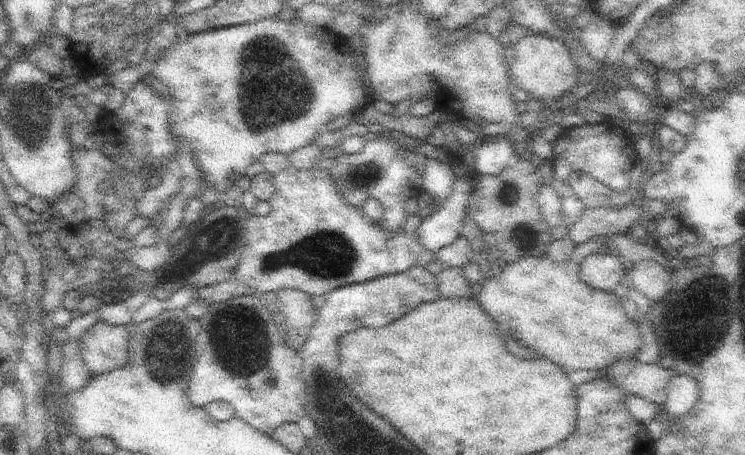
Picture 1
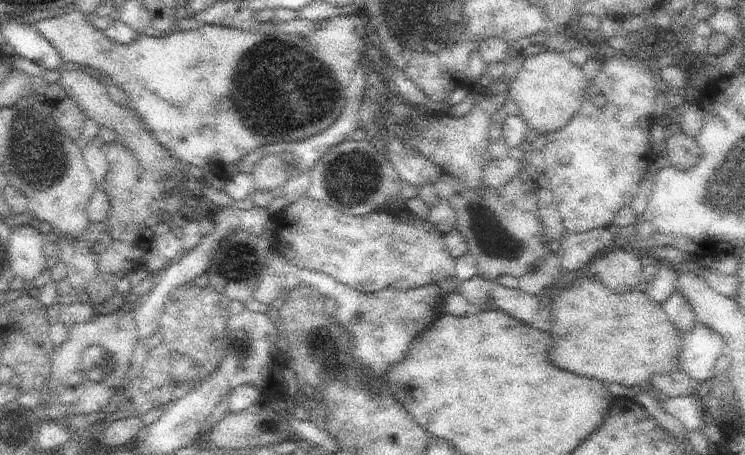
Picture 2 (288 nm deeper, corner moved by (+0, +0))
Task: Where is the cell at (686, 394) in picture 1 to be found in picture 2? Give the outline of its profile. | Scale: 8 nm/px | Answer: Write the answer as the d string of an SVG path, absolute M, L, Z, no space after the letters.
M697 322L695 328L685 336L679 354L679 368L699 382L709 382L715 372L721 370L725 356L725 342L721 340L719 332L703 322Z

